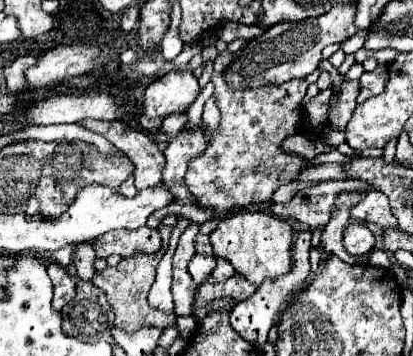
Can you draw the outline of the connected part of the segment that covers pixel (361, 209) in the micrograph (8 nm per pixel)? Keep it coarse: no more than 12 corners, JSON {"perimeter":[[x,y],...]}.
{"perimeter":[[367,191],[351,217],[383,229],[397,227],[387,195]]}

